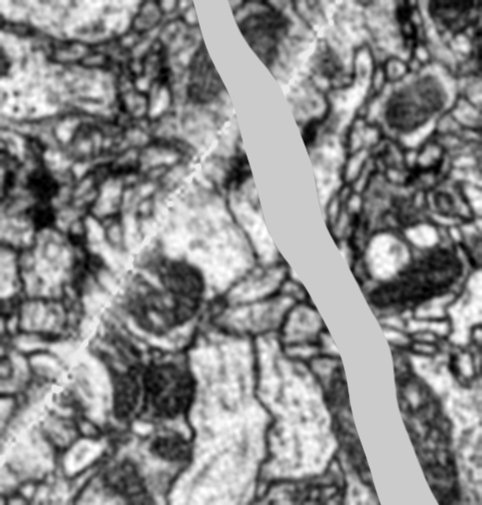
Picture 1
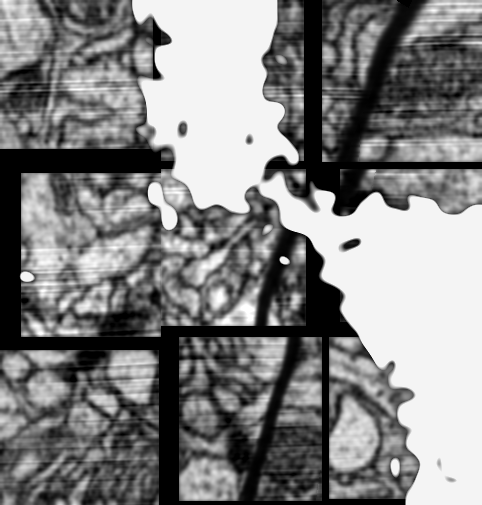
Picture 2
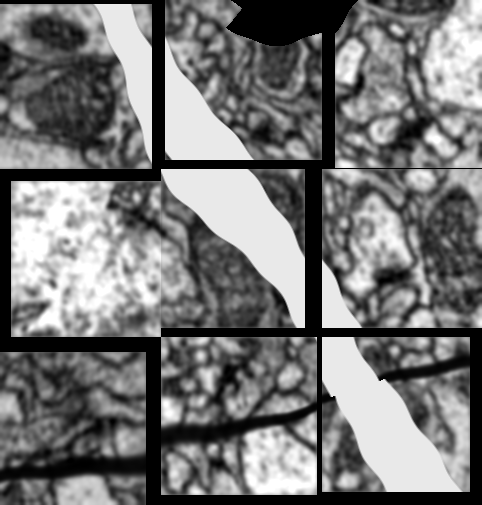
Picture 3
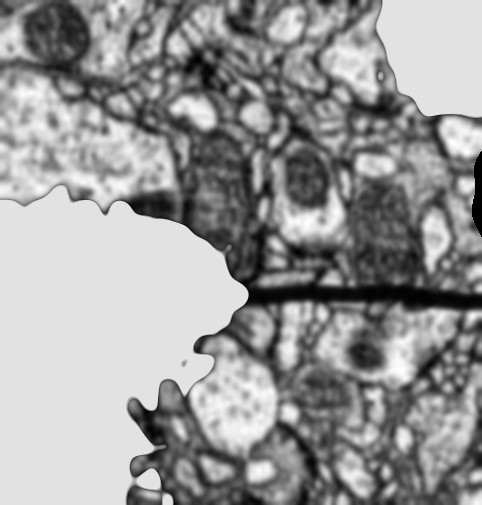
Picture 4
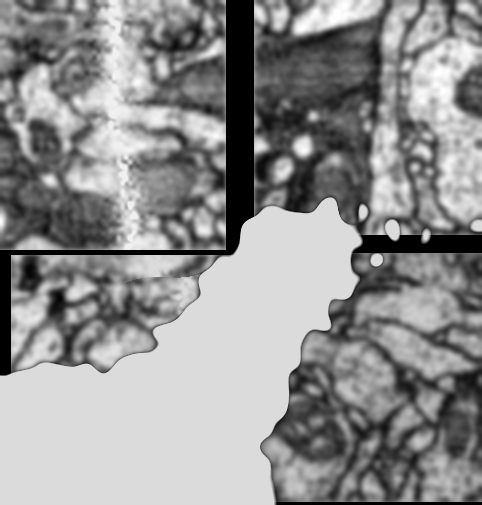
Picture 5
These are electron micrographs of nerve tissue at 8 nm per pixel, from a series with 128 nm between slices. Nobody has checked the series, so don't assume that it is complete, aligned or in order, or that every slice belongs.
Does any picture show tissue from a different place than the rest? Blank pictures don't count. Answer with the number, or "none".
5

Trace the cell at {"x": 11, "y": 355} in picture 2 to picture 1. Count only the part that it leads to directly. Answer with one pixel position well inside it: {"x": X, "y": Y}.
{"x": 475, "y": 306}

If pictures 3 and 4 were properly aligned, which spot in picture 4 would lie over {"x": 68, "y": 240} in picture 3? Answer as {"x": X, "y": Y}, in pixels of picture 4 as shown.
{"x": 3, "y": 167}

